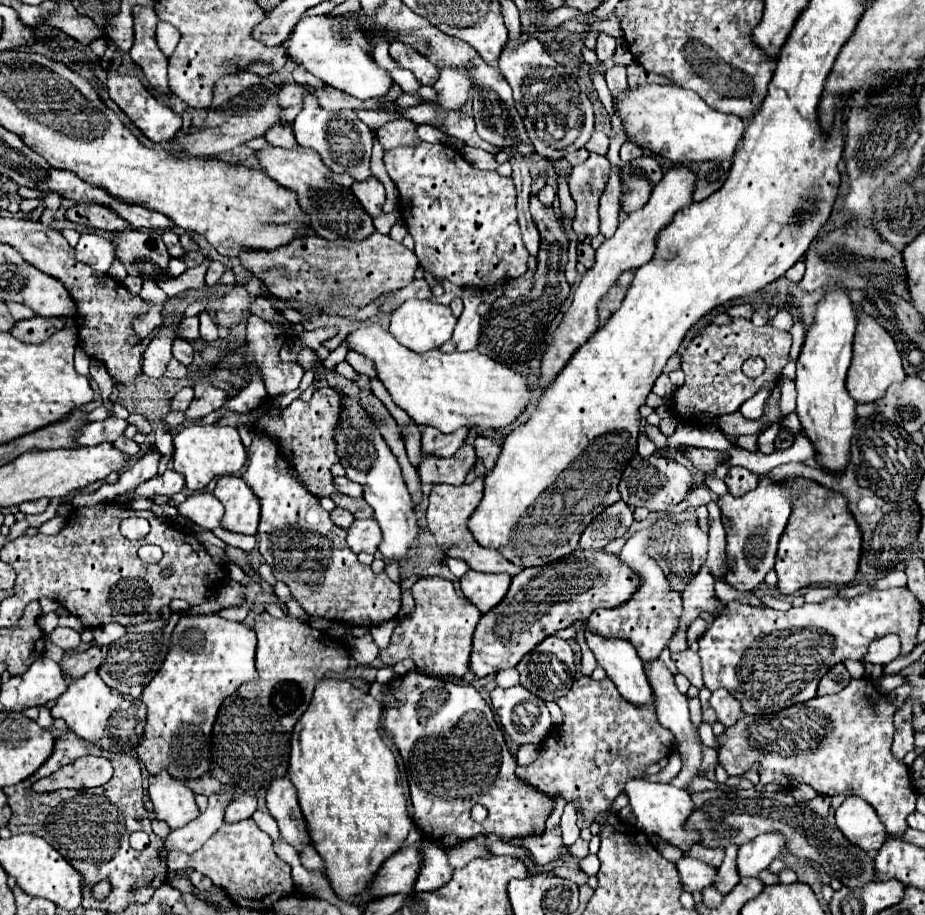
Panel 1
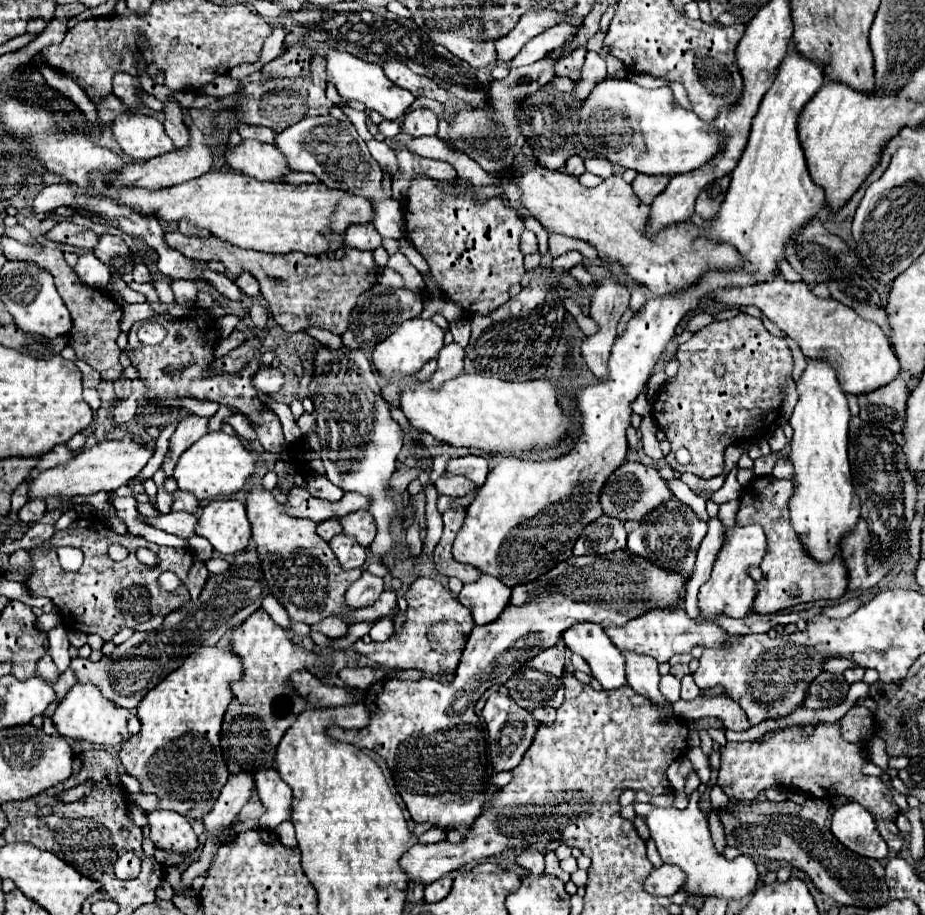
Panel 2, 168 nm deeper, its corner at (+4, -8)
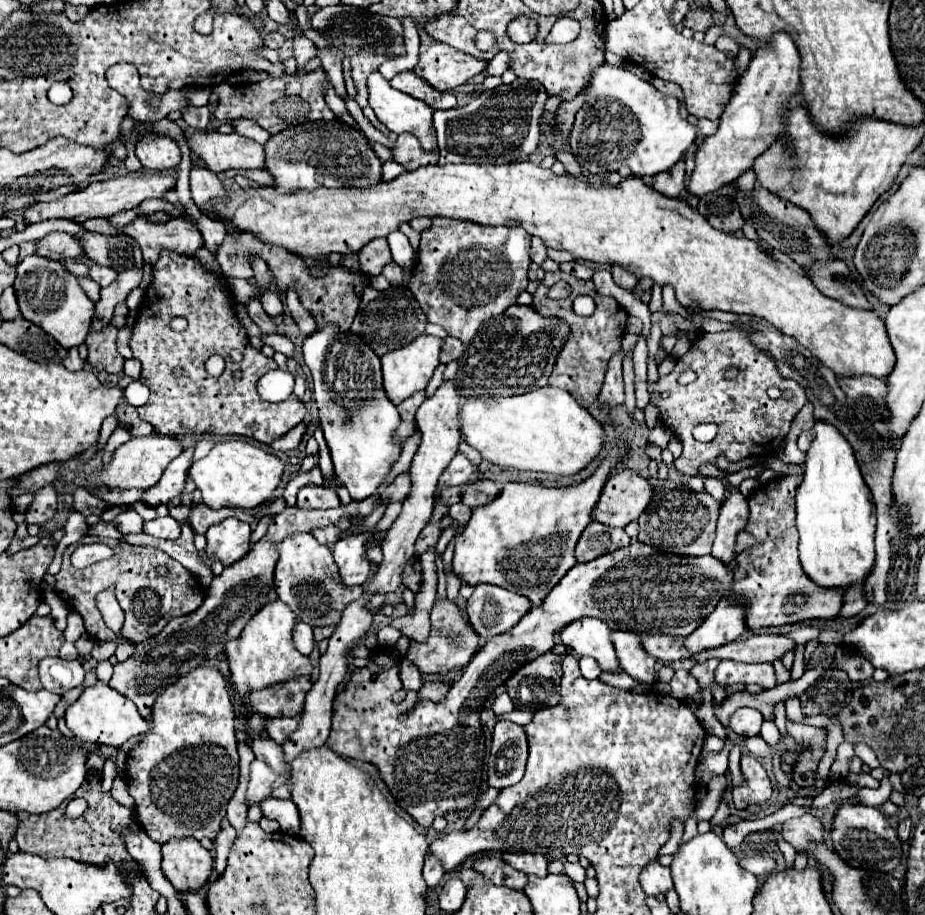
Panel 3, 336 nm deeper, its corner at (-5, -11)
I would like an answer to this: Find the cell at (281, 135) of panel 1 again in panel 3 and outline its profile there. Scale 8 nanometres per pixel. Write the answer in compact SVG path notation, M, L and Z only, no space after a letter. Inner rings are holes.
M235 120L231 122L233 124L233 130L241 136L247 136L259 144L265 144L267 138L271 138L271 134L267 134L255 120Z

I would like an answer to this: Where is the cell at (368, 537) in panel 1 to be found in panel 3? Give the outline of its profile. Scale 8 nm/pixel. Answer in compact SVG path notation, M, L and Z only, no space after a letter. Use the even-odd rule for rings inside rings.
M359 534L359 536L347 536L339 540L333 548L333 558L339 566L339 574L345 584L365 584L369 578L371 562L365 554L363 544L371 538L371 534Z

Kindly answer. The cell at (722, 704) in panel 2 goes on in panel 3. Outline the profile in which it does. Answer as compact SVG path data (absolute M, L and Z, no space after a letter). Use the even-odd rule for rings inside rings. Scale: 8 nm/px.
M739 708L729 718L729 728L739 736L749 738L749 736L759 734L761 722L763 722L763 716L761 716L759 710L755 710L755 708Z

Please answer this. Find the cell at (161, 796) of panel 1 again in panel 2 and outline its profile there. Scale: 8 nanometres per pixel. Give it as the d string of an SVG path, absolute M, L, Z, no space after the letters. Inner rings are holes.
M152 811L148 813L148 819L150 839L156 849L178 853L182 857L188 857L198 849L198 837L184 815L174 811Z

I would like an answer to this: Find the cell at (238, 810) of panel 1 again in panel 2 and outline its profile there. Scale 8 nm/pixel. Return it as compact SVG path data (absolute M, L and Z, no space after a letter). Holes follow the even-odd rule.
M256 801L256 803L246 803L244 807L242 807L242 811L240 811L240 819L258 819L262 813L266 811L266 807L260 803L260 801Z

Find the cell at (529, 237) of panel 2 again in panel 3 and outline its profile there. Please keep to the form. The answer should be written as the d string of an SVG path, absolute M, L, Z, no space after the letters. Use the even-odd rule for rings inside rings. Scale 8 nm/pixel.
M533 238L533 242L531 242L531 260L541 266L545 262L545 258L547 258L547 246L543 246L543 242L539 242L539 238Z

